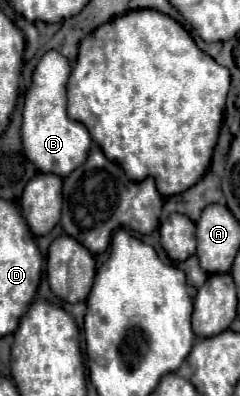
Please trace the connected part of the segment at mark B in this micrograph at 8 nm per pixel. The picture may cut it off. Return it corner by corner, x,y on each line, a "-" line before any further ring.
48,51
32,79
32,87
24,97
22,109
22,145
26,157
42,171
54,173
58,177
68,177
74,169
78,169
86,161
86,153
90,151
92,139
88,129
82,123
72,121
66,115
66,81
70,77
70,63
58,51

